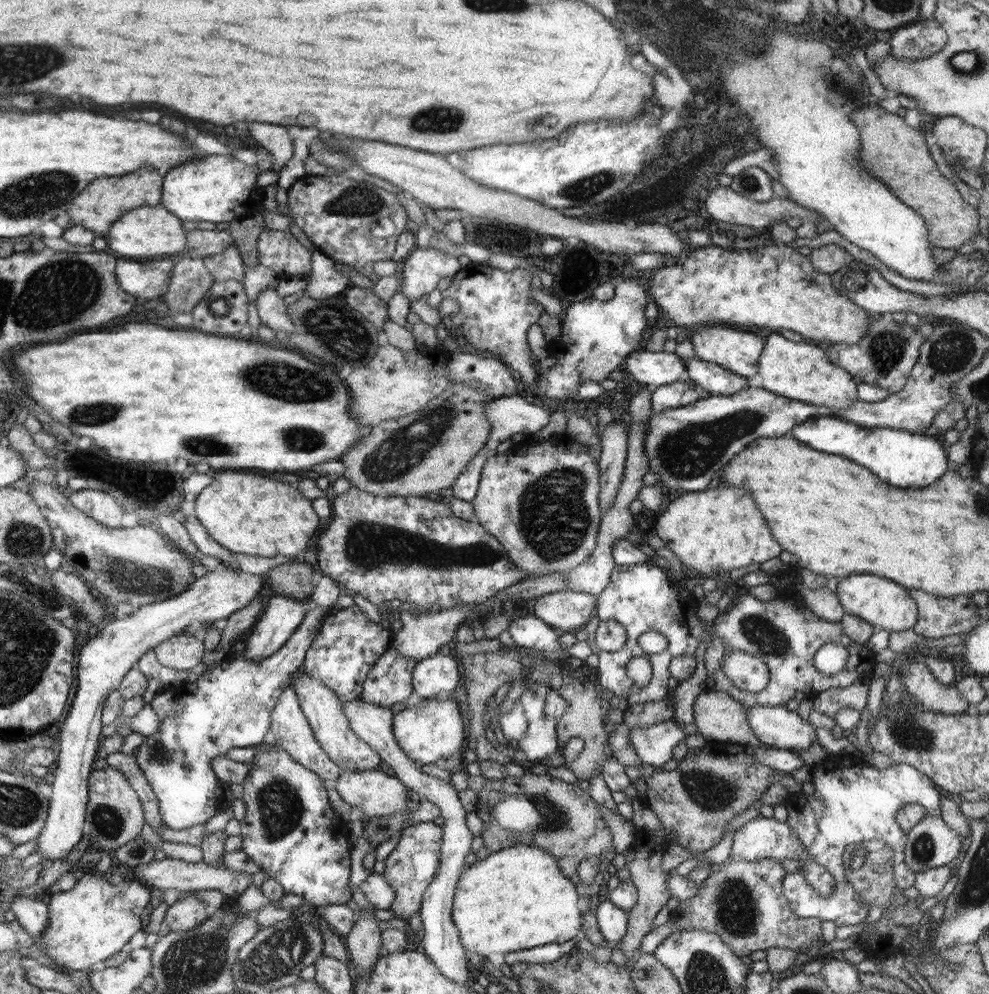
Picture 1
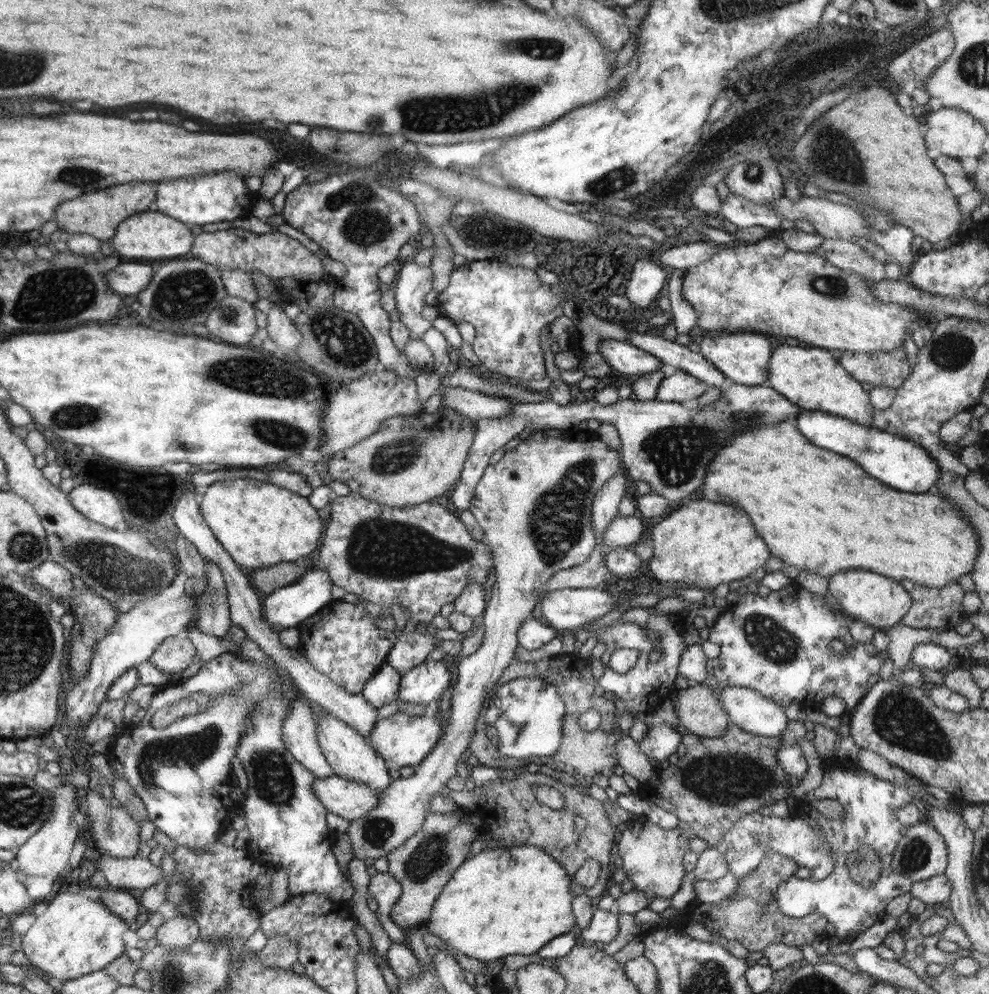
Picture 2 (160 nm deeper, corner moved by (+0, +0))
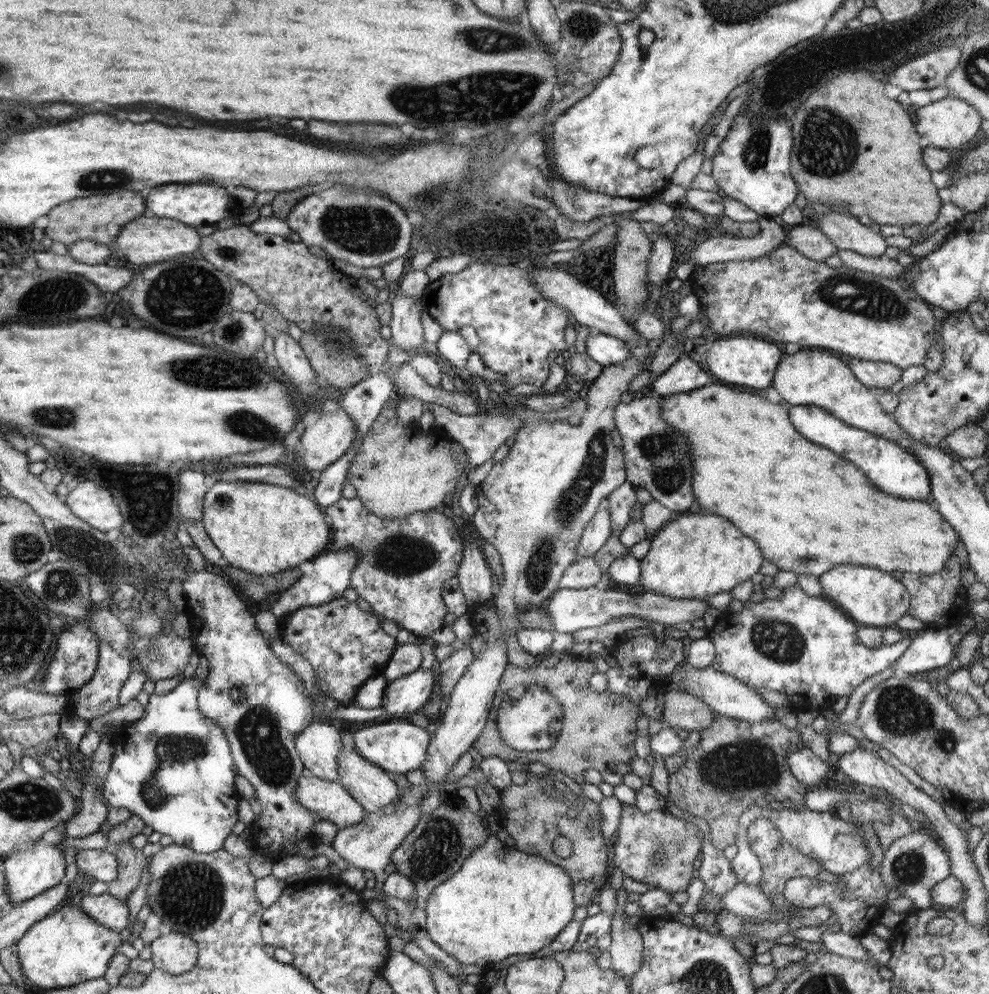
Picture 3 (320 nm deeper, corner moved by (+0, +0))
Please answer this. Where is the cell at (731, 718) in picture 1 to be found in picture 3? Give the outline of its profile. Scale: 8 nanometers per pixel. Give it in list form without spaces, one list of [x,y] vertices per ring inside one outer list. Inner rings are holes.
[[[685,690],[665,692],[662,720],[670,725],[670,729],[702,732],[714,724],[715,718],[716,714],[702,698],[692,696]]]

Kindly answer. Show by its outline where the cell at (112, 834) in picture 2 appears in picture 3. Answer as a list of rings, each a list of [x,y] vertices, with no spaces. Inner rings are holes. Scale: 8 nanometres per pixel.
[[[129,840],[117,842],[116,846],[118,850],[115,858],[120,868],[115,880],[109,882],[107,893],[114,898],[127,901],[128,896],[134,892],[142,880],[147,859],[141,850],[132,847]]]

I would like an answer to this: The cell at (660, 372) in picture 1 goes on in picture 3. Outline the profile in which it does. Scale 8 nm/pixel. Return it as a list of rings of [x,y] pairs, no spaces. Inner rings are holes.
[[[593,331],[586,338],[585,353],[605,367],[624,362],[631,352],[623,340]]]

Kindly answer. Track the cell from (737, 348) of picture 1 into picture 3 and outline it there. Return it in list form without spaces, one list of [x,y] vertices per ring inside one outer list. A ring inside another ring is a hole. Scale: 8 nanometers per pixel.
[[[752,336],[723,337],[714,341],[703,356],[703,366],[715,382],[722,384],[726,382],[764,391],[771,387],[774,372],[782,360],[783,353],[778,345],[764,342],[760,338]]]

